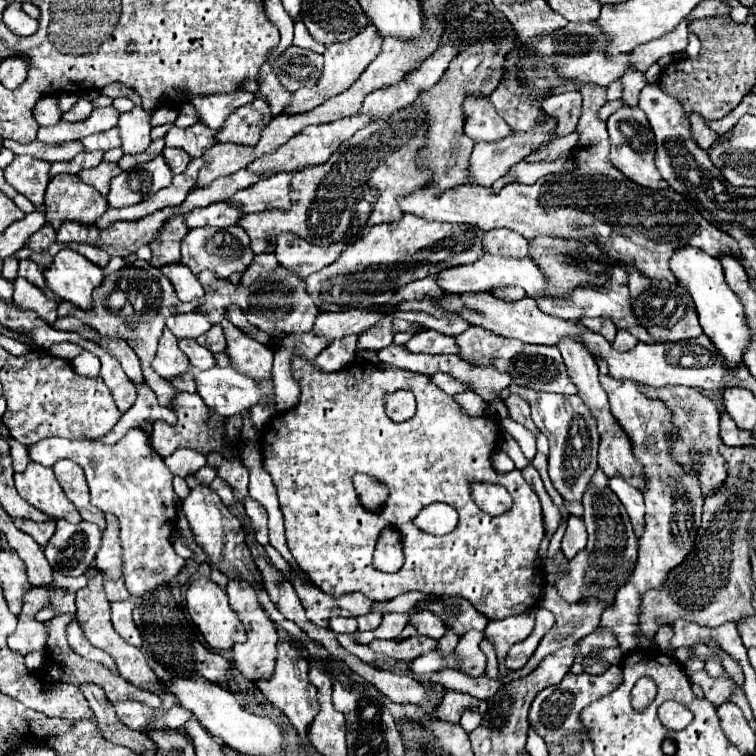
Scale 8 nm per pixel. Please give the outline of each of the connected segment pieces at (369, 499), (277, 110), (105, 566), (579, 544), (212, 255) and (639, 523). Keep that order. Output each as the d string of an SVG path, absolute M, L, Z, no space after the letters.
M355 475L355 489L357 489L357 495L363 503L365 509L379 509L379 505L383 505L385 499L389 495L389 491L385 485L379 481L375 481L373 477L369 475Z
M271 63L261 65L257 83L259 83L259 93L255 97L261 97L261 99L265 99L269 103L271 115L275 115L275 117L281 115L281 109L285 109L285 105L289 105L293 95L289 91L285 91L283 85L279 85Z
M105 515L107 529L103 533L101 549L95 557L97 569L101 569L111 581L121 577L121 545L119 545L119 521L115 515Z
M569 515L567 519L567 531L565 531L565 537L563 537L563 555L567 559L571 559L575 553L579 553L581 549L585 549L587 545L587 531L585 531L585 523L581 521L581 517L575 517L575 515Z
M233 225L233 227L197 227L197 229L191 229L185 235L185 239L181 241L181 261L195 275L209 269L217 277L227 279L235 271L243 273L249 267L249 263L253 261L253 257L255 257L255 253L249 249L249 237L239 225Z
M611 477L609 479L609 487L615 491L615 495L619 497L619 501L625 505L635 533L637 533L637 537L641 537L641 533L645 529L645 521L643 521L643 517L645 517L645 505L643 505L641 491L635 489L633 485L629 485L623 477Z

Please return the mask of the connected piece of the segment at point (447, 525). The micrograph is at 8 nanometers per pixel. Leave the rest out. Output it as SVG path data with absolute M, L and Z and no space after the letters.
M433 503L415 517L415 525L421 531L433 535L445 535L451 533L451 529L457 525L457 511L445 503Z

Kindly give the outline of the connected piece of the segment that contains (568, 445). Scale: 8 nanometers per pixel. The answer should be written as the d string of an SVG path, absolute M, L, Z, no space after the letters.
M515 383L509 385L511 393L521 395L529 401L533 421L543 435L547 435L551 451L549 451L549 477L555 489L567 501L581 501L591 475L597 469L597 447L599 447L599 431L597 421L589 413L589 407L577 395L557 395L557 393L541 393L533 389L519 387Z

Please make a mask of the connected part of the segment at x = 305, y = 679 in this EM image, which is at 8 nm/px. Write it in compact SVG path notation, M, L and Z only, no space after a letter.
M281 641L277 645L277 665L275 665L275 677L271 681L257 681L259 691L265 695L265 699L269 703L273 703L277 709L281 709L285 713L285 717L291 721L291 725L295 727L295 731L299 733L299 737L307 743L307 731L309 725L313 723L315 715L319 713L319 703L315 699L317 689L311 685L309 681L309 663L297 657L297 649L293 649L291 643Z

